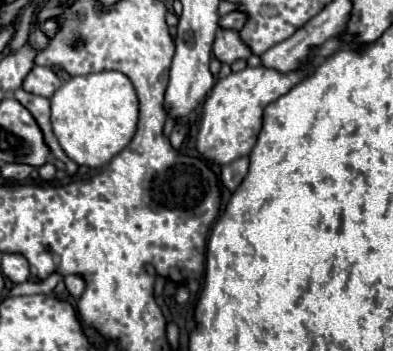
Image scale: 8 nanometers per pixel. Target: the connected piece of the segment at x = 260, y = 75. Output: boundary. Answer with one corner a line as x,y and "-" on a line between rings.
257,66
245,68
219,80
203,104
201,126
197,134
197,152
219,166
225,166
241,156
247,156
251,152
251,146
255,146
255,138
259,134
263,118
263,108
275,102
279,96
287,94
287,90
301,82
309,72
311,72
309,68
303,68
291,74
279,74
275,70

